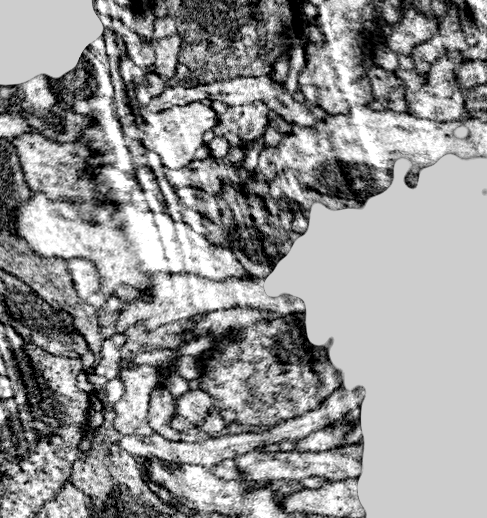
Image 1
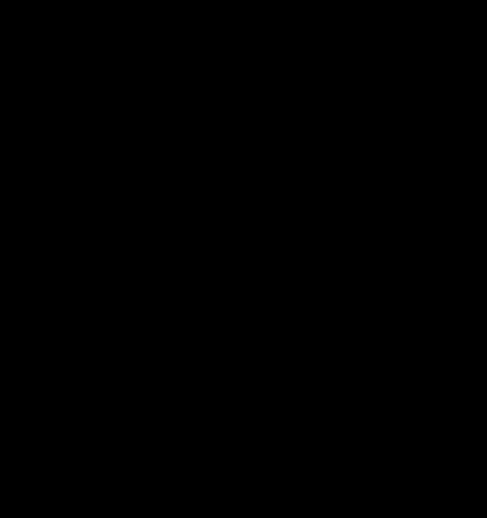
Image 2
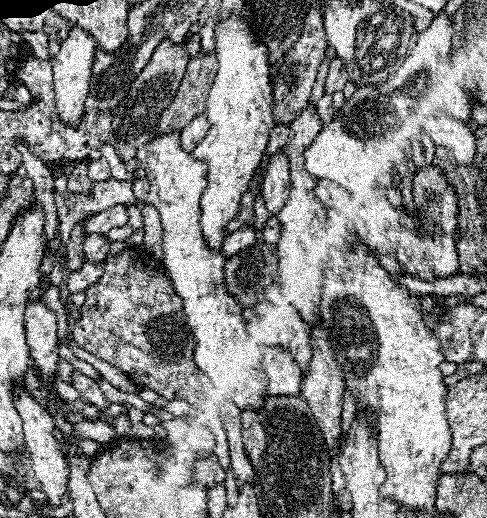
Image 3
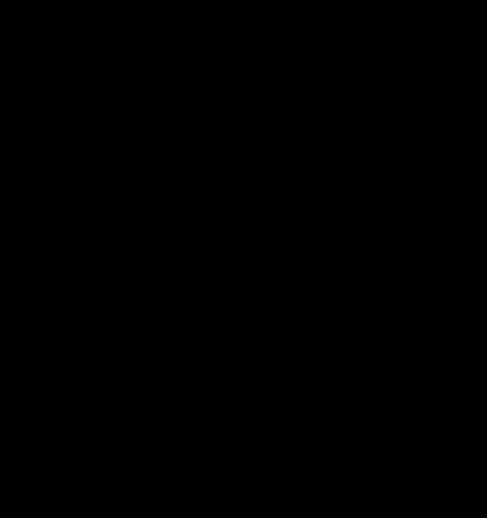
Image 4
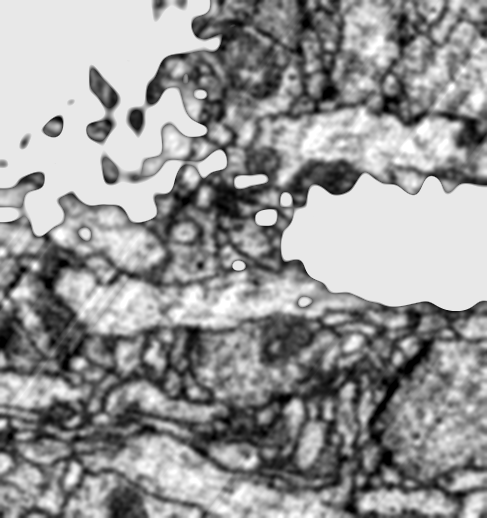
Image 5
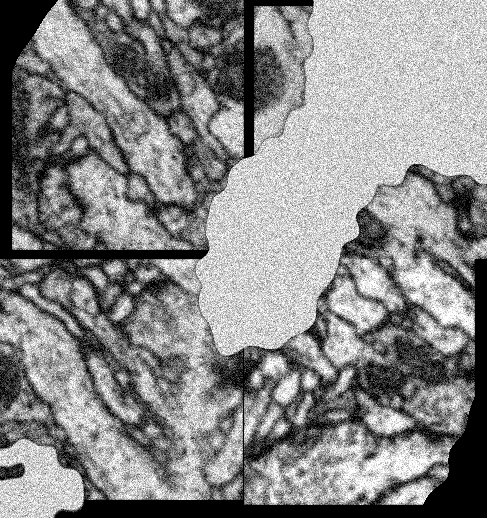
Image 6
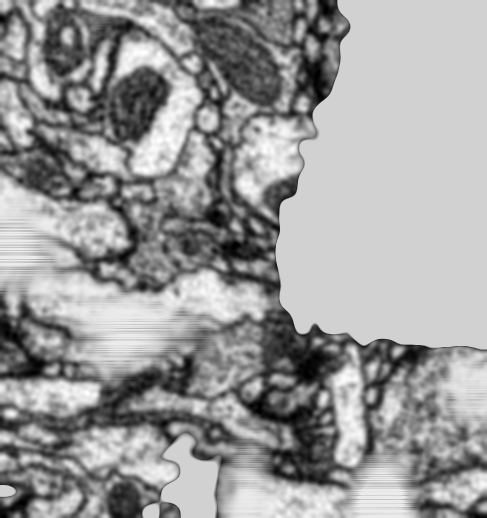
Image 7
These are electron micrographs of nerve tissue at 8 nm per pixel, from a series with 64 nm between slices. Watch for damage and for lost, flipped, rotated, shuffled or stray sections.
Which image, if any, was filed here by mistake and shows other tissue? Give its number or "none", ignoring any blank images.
none

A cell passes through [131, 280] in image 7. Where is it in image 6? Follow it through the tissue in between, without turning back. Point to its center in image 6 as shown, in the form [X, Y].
[137, 190]

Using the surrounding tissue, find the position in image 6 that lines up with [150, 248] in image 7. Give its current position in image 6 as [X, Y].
[185, 207]

